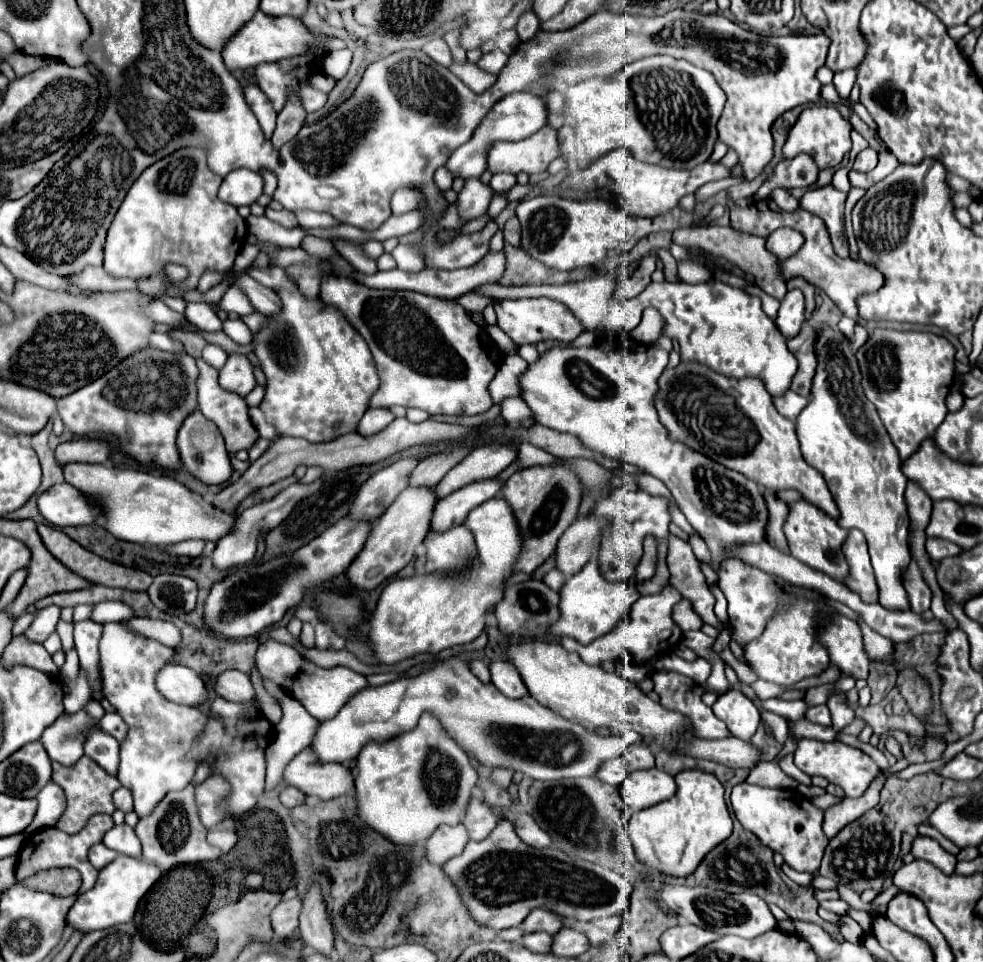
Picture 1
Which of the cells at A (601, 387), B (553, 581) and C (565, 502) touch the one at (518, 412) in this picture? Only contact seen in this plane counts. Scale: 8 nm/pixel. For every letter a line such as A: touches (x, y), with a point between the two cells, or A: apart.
A: touches (527, 406)
B: apart
C: apart

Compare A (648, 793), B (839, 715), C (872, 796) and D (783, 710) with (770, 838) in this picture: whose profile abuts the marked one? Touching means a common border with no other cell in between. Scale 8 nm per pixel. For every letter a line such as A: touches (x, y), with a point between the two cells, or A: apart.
A: apart
B: apart
C: touches (822, 826)
D: apart

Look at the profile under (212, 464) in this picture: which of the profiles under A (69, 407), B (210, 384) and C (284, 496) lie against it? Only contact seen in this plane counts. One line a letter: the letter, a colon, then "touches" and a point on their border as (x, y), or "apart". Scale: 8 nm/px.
A: touches (176, 436)
B: touches (216, 427)
C: apart

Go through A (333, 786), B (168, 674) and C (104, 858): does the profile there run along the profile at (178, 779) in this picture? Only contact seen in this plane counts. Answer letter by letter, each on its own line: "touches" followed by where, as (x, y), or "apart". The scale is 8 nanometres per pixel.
A: apart
B: touches (166, 697)
C: apart

